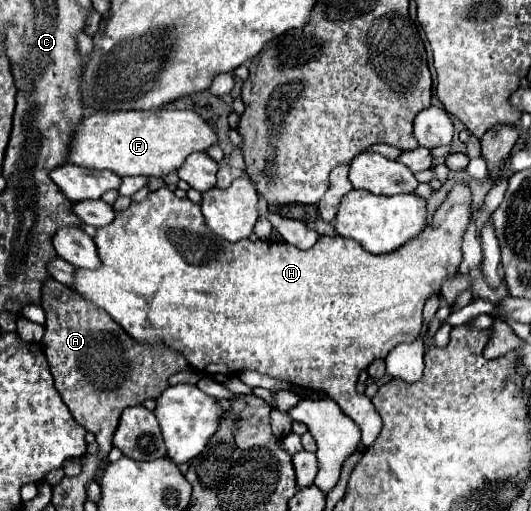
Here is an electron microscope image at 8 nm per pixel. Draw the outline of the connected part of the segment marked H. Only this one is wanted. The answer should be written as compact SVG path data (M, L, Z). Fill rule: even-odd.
M455 183L455 187L449 191L447 199L441 203L441 207L435 211L431 225L427 225L417 237L413 237L411 241L407 241L405 245L401 245L401 249L387 253L387 255L371 255L365 249L361 249L359 243L355 243L353 239L345 239L345 237L319 237L317 243L307 249L301 251L289 243L271 243L267 245L265 241L249 241L249 239L241 239L235 245L209 233L209 229L205 227L201 209L197 203L191 203L189 199L179 199L175 197L175 193L169 187L161 187L153 193L149 193L143 201L139 203L131 203L127 209L123 211L115 211L115 219L113 223L97 229L95 235L95 245L97 245L97 253L101 259L101 267L99 269L75 269L75 281L71 285L71 289L75 293L79 293L81 297L85 297L87 301L91 301L93 305L97 305L99 309L103 309L105 313L109 313L113 317L113 321L117 321L125 333L129 333L135 341L143 341L147 345L155 345L161 343L177 353L181 353L187 363L201 371L201 373L211 373L211 375L237 375L241 371L257 371L261 375L269 375L275 379L285 379L291 385L299 385L305 389L315 389L315 391L323 391L329 399L333 399L341 411L345 415L349 415L359 429L363 431L361 435L361 443L365 447L369 447L377 435L381 433L381 417L375 411L373 403L366 395L359 395L356 390L357 377L363 369L367 369L371 365L371 361L377 359L385 359L387 353L399 345L401 341L413 341L417 339L417 335L421 333L421 311L425 301L431 295L441 295L441 285L445 279L453 277L459 273L459 265L463 261L463 235L469 229L473 221L473 211L471 211L471 189L467 183Z

